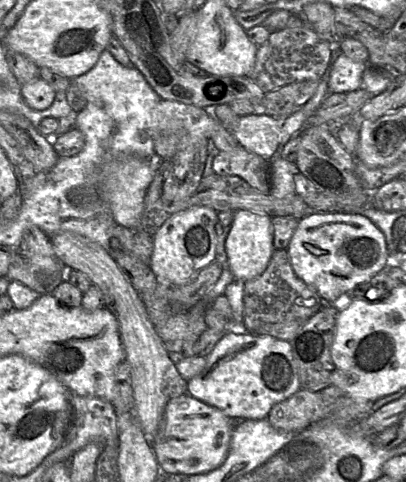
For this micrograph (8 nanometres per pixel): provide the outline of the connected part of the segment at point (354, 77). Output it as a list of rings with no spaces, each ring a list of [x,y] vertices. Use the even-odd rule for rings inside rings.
[[[337,53],[328,74],[330,93],[346,93],[362,88],[363,74],[368,62],[354,61],[343,53]]]

